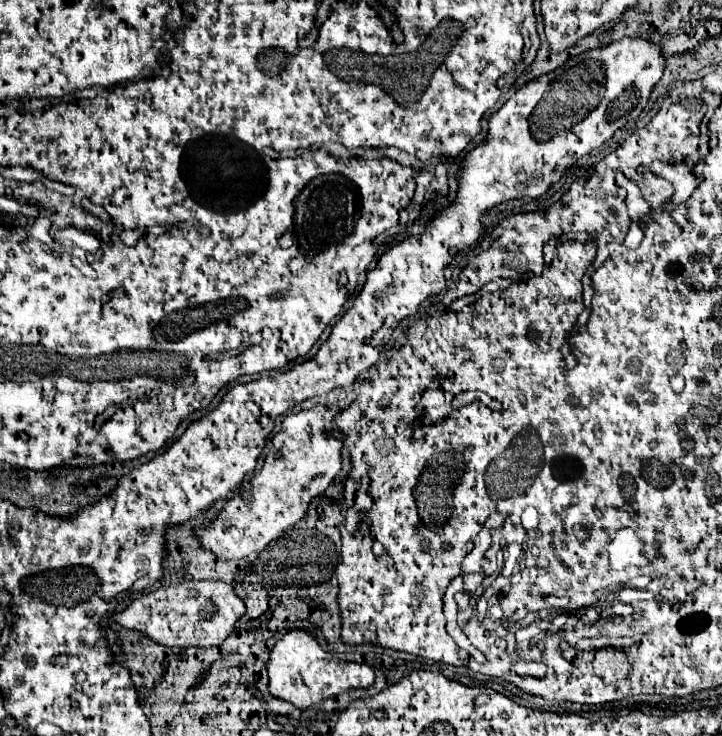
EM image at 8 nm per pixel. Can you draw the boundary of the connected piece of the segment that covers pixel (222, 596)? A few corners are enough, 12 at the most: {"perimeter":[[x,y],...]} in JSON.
{"perimeter":[[198,580],[136,598],[112,620],[170,648],[220,646],[246,606]]}

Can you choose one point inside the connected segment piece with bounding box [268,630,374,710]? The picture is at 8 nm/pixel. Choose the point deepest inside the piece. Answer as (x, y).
(298, 668)

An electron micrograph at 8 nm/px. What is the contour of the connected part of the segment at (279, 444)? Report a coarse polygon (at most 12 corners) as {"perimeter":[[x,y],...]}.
{"perimeter":[[324,406],[284,418],[262,470],[196,530],[222,560],[262,552],[342,468]]}

